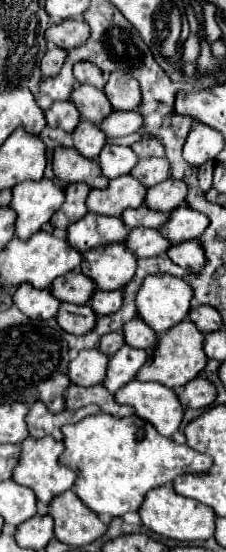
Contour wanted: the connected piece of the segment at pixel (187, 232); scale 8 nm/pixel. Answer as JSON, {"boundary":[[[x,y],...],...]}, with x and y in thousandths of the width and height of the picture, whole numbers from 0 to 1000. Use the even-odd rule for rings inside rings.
{"boundary":[[[796,371],[788,379],[770,379],[752,386],[743,400],[717,404],[717,415],[699,415],[699,418],[752,440],[796,440],[796,437],[876,429],[876,422],[894,422],[894,415],[912,415],[920,404],[929,400],[912,389],[858,386],[850,379],[823,379],[823,371]]]}

